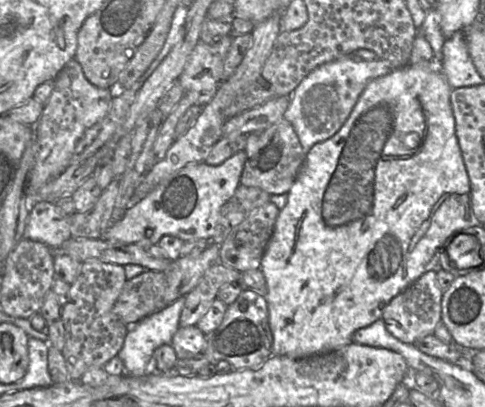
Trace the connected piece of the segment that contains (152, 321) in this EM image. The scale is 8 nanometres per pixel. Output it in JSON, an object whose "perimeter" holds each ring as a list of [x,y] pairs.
{"perimeter":[[[180,297],[163,310],[155,312],[128,329],[124,344],[117,354],[122,360],[125,373],[133,376],[141,376],[152,369],[155,350],[163,344],[171,343],[177,330],[180,328],[179,320],[185,297]]]}

